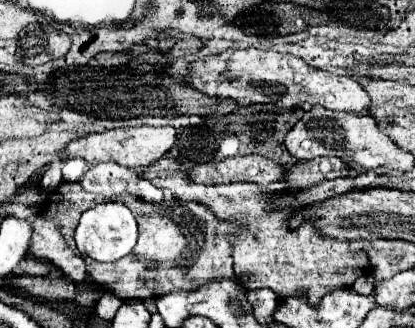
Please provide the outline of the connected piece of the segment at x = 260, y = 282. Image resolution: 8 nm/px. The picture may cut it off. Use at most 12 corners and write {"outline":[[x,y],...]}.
{"outline":[[167,156],[141,176],[243,228],[245,290],[279,298],[351,288],[371,274],[347,242],[287,230],[261,186],[195,186]]}

